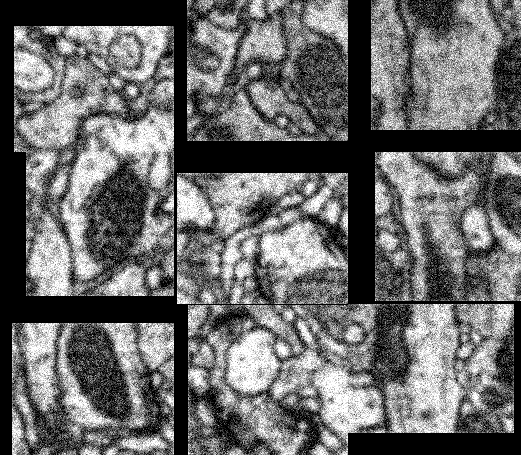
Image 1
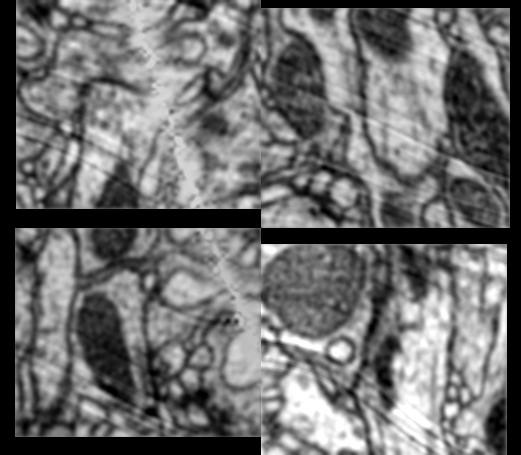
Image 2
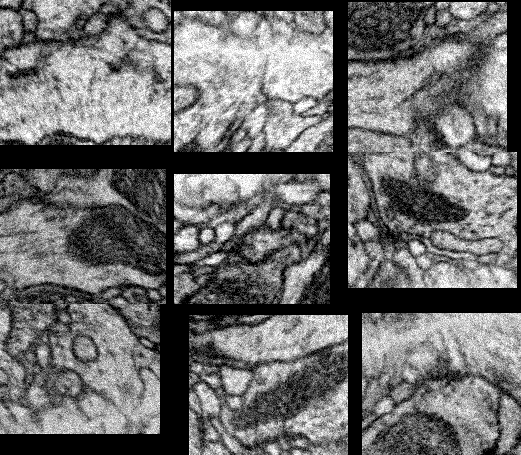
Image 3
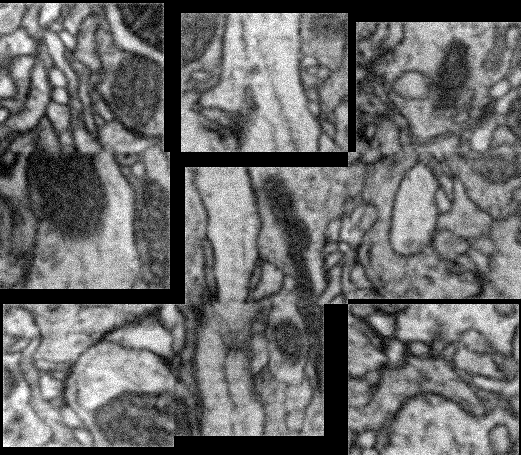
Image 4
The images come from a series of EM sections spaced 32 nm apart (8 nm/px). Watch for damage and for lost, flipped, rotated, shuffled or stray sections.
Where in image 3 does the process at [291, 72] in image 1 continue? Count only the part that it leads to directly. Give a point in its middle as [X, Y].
[243, 299]

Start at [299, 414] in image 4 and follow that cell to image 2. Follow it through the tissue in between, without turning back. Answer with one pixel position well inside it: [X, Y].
[495, 289]

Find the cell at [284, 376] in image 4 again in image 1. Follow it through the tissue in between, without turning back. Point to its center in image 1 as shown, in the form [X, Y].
[519, 213]

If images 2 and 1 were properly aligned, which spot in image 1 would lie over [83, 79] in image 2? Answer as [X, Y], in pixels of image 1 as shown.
[80, 112]

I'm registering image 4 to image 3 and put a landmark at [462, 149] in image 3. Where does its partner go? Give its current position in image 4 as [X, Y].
[268, 349]

